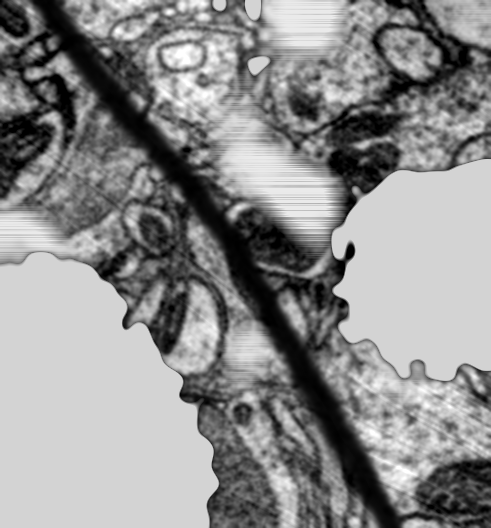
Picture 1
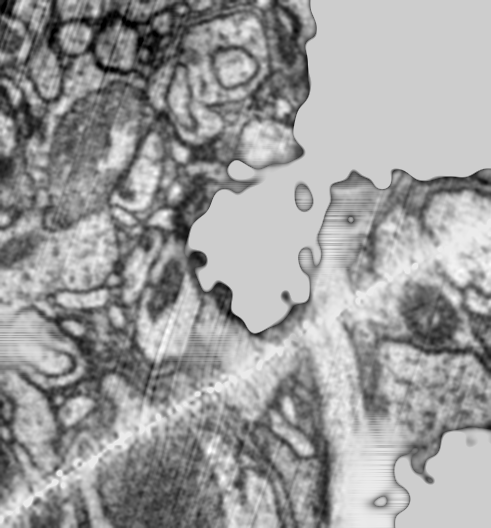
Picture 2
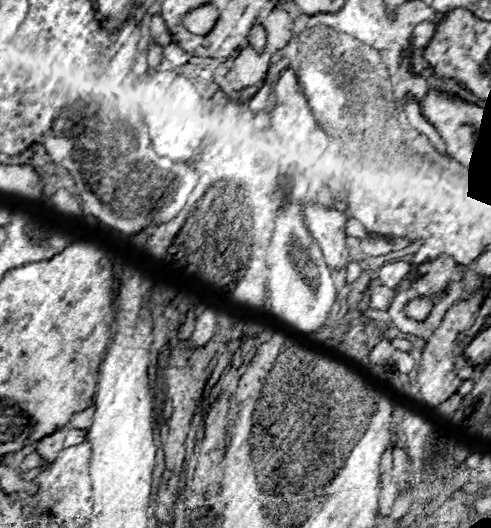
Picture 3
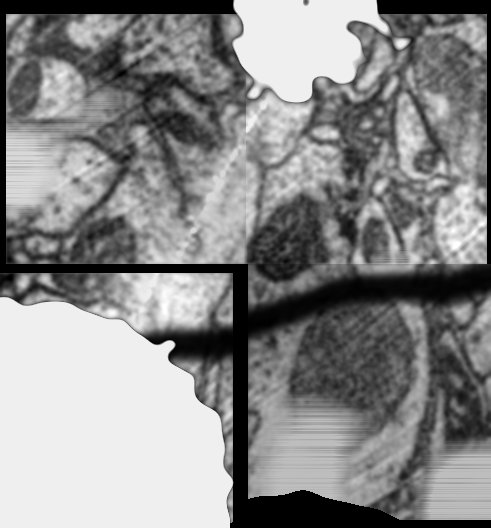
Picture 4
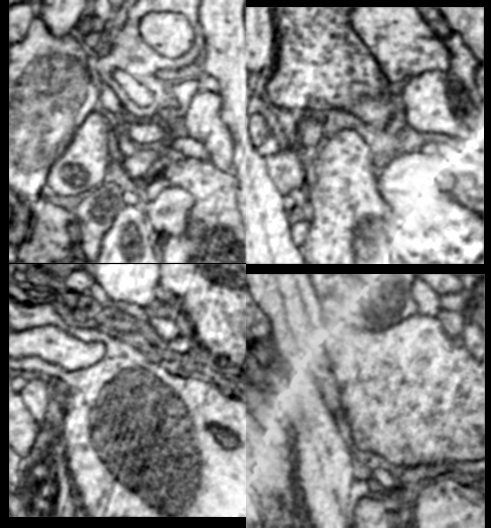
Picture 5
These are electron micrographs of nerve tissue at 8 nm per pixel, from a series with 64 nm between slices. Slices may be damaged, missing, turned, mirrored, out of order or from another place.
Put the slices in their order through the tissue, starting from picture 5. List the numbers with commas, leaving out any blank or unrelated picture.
5, 4, 2, 3, 1

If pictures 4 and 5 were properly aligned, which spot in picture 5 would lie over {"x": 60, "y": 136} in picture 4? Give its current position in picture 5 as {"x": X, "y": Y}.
{"x": 430, "y": 152}

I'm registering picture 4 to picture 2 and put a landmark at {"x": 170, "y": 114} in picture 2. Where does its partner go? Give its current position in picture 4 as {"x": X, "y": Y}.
{"x": 388, "y": 73}

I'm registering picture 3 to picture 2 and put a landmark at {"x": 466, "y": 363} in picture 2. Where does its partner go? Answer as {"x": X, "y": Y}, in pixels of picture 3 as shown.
{"x": 9, "y": 279}

